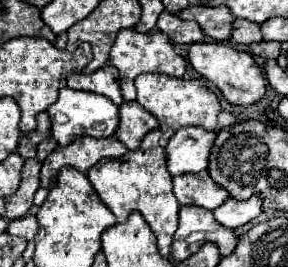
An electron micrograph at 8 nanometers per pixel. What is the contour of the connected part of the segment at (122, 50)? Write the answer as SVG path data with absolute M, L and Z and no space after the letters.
M121 29L117 33L117 39L111 47L109 53L109 61L113 67L119 69L119 79L121 79L121 93L125 101L133 101L135 99L135 77L141 73L165 73L169 77L183 77L187 65L185 59L179 57L173 51L173 45L169 41L169 37L161 31L151 31L151 33L137 33L135 29Z

